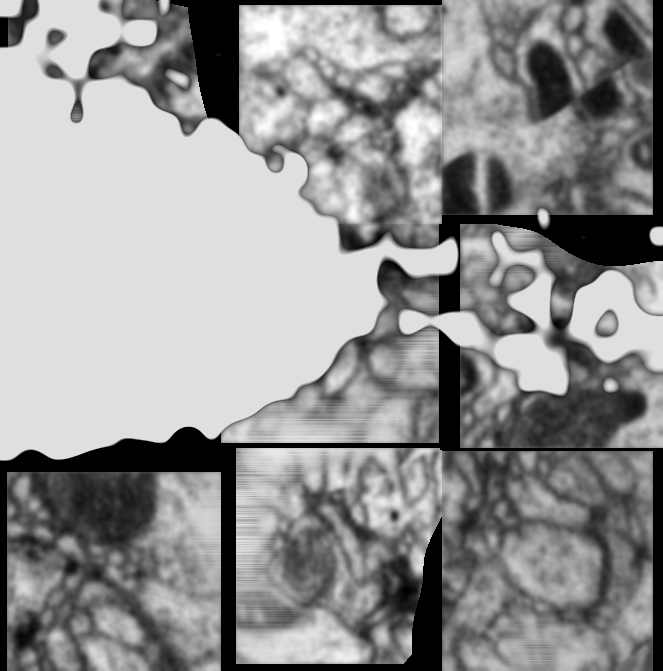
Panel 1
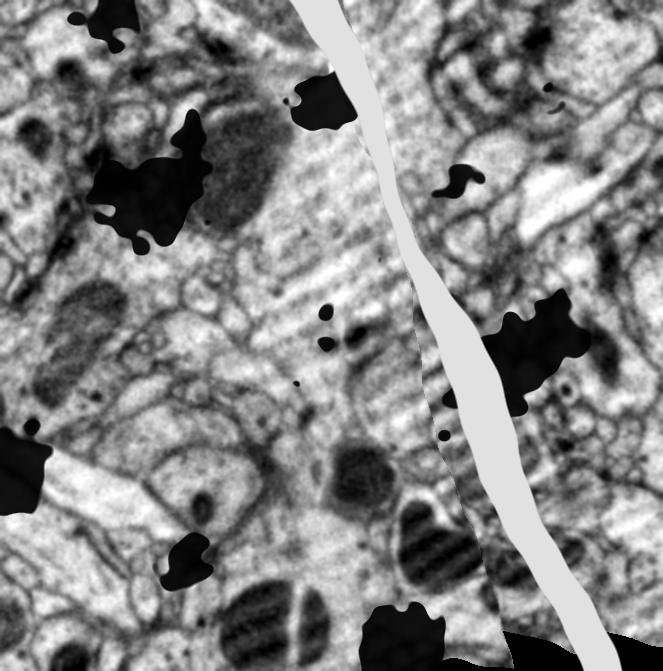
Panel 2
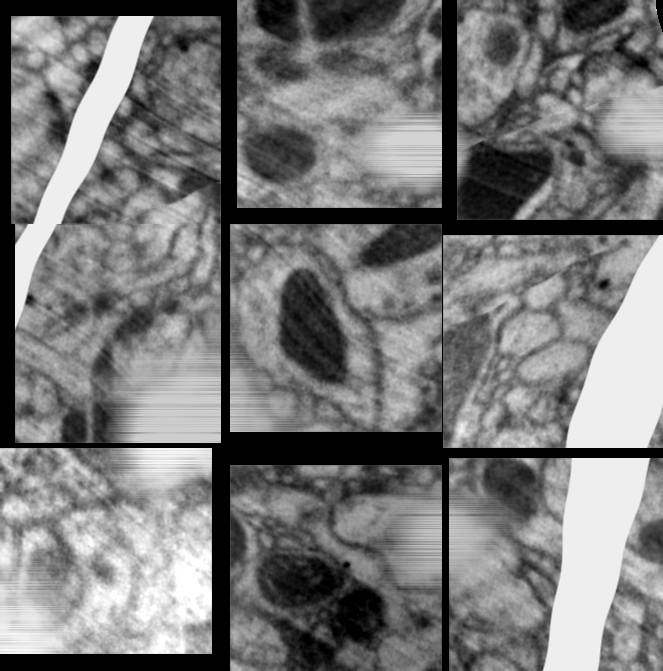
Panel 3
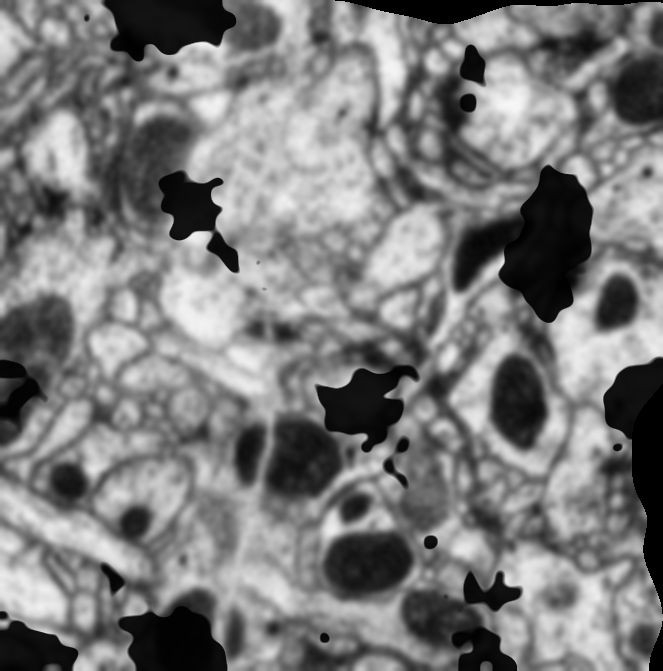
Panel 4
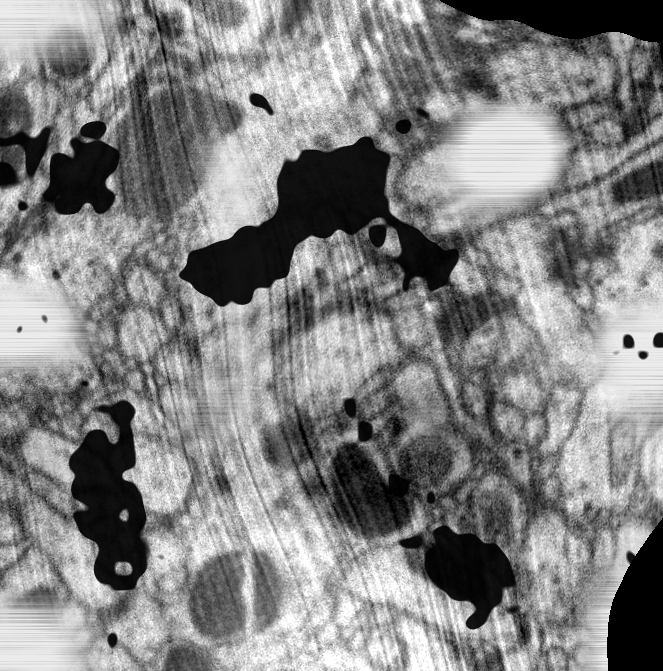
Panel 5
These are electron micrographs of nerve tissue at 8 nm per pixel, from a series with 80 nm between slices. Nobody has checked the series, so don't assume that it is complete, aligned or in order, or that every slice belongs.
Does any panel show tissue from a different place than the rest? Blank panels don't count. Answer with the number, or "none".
none

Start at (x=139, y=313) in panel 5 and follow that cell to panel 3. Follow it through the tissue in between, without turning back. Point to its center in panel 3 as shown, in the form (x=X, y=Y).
(x=527, y=335)

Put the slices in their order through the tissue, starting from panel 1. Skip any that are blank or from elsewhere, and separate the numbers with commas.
1, 5, 2, 4, 3

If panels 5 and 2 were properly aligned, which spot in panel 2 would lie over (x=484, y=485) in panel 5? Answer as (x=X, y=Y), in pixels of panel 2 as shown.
(x=566, y=477)

